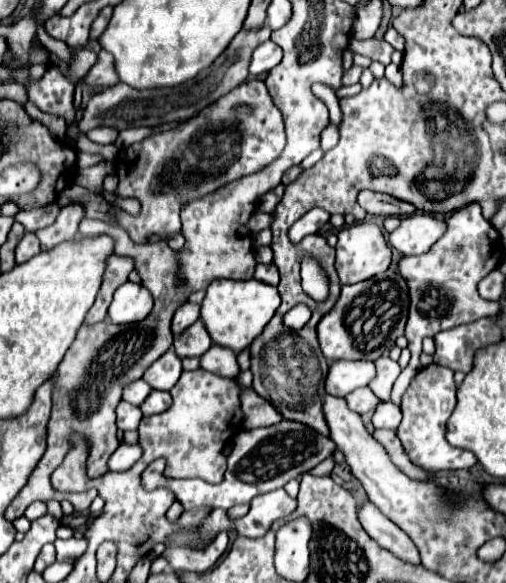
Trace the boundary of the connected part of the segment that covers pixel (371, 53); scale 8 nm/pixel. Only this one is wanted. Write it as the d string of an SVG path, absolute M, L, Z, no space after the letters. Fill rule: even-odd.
M370 38L364 42L350 40L348 50L352 54L362 54L362 56L368 56L370 60L378 60L382 64L390 64L390 56L394 52L394 48L386 40L376 40L376 38Z

